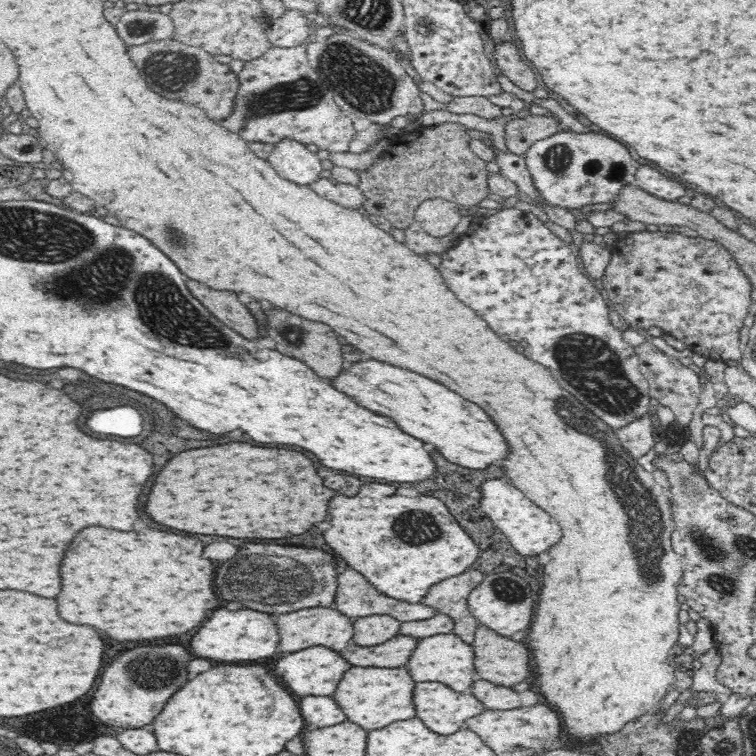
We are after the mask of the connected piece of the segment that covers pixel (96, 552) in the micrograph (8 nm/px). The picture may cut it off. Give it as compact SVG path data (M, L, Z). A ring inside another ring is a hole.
M86 528L74 538L74 542L70 544L70 548L66 552L66 560L62 562L62 592L58 594L58 612L66 622L94 626L118 642L120 640L140 640L140 638L142 640L154 640L154 638L166 638L166 636L178 636L178 634L190 632L192 628L198 628L218 606L218 596L214 592L214 586L212 586L214 564L210 560L202 558L202 550L204 550L204 542L198 538L162 532L162 530L154 530L154 528L144 528L144 530L140 530L140 534L118 532L118 530L110 530L110 528Z

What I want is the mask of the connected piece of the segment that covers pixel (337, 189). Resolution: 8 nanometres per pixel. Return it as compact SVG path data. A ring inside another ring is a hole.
M320 177L316 182L308 184L316 194L334 201L346 208L358 208L364 204L364 193L352 184L344 184L332 178Z

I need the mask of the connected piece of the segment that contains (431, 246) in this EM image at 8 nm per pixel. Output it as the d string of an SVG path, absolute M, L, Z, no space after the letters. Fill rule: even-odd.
M416 222L409 224L403 232L405 235L403 245L423 256L427 252L442 255L445 250L452 248L455 242L455 236L452 234L445 237L435 237L428 234L422 225Z

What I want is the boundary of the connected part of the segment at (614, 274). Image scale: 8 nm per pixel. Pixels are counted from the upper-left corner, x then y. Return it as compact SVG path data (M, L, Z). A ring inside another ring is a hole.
M642 230L619 234L618 240L610 248L610 254L610 262L598 286L629 328L637 326L639 329L648 329L657 326L709 360L741 360L740 328L744 326L744 319L754 311L753 286L727 248L714 240L700 237Z

